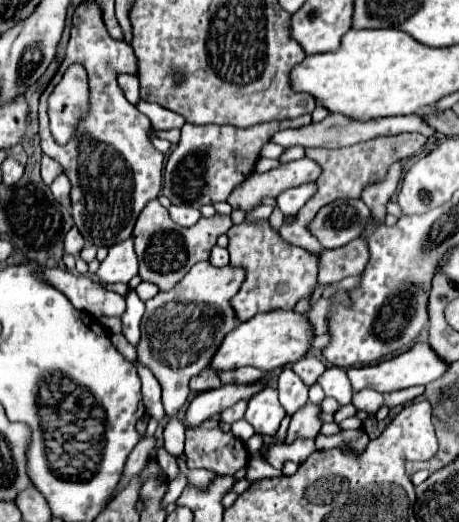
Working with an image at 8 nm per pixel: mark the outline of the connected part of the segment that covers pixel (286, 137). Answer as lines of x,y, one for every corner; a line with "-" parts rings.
328,115
320,123
310,123
298,129
282,129
272,135
272,143
278,143
282,147
324,147
324,149
338,149
348,147
360,141
374,139
378,135
396,135
404,131
420,131
420,117
418,115
406,115
406,117
384,117
384,119
368,119
366,123
360,123
356,119
344,119
344,115

